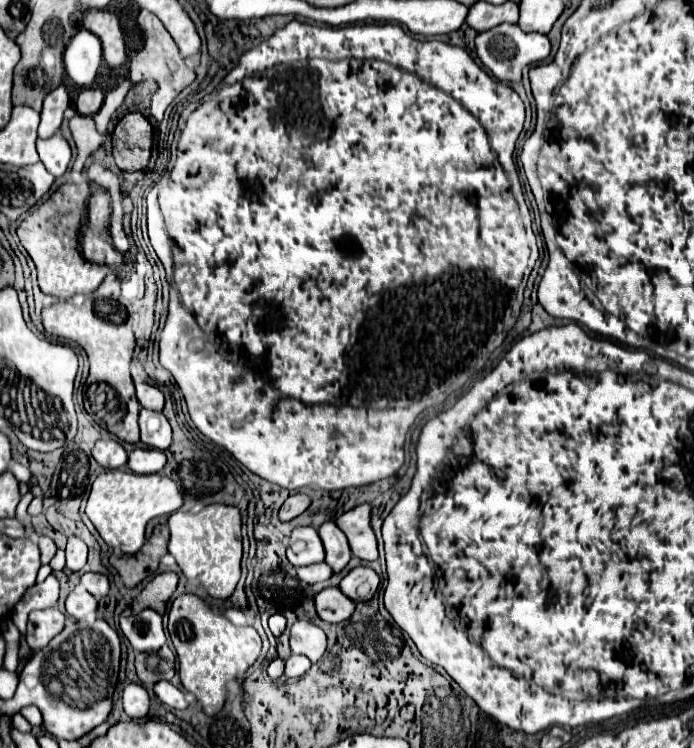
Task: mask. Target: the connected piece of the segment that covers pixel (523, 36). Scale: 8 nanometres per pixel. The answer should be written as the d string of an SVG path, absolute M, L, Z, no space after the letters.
M500 24L476 36L476 52L480 62L494 72L500 82L520 82L522 70L534 62L542 62L550 56L550 40L544 34L522 32L516 24Z

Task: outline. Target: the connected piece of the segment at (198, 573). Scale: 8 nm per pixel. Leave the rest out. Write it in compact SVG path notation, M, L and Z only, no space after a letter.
M210 504L200 512L174 512L168 520L170 542L168 552L176 558L182 574L192 580L198 578L200 584L212 598L232 596L240 578L240 558L242 558L242 534L240 534L240 510L226 504Z

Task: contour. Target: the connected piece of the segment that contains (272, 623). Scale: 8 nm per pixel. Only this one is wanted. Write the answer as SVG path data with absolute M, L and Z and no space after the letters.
M275 612L269 617L269 628L275 637L279 637L286 629L287 620L281 612Z

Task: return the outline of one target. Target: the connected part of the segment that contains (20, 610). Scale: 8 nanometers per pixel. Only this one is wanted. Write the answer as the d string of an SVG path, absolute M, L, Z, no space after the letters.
M50 574L42 584L34 584L18 602L18 606L12 612L12 622L20 630L20 634L26 632L26 620L32 610L44 610L50 606L56 606L60 598L60 582L54 574Z

